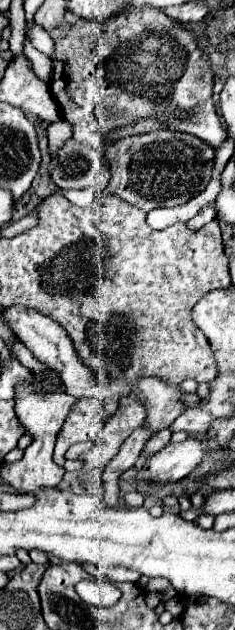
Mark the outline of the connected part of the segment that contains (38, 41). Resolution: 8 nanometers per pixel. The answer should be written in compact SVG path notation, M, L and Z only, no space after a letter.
M33 22L31 26L27 26L27 38L31 40L31 44L33 44L39 52L47 54L49 58L53 56L53 48L55 48L53 38L51 38L51 36L41 28L41 26L37 26L35 22Z

